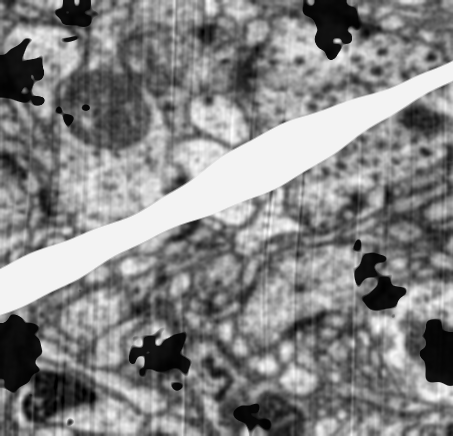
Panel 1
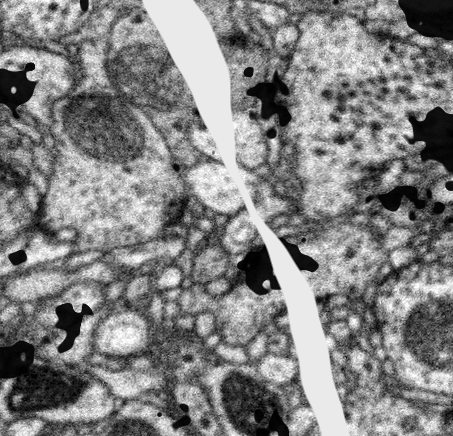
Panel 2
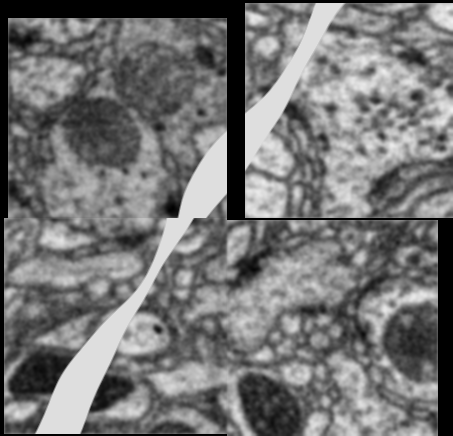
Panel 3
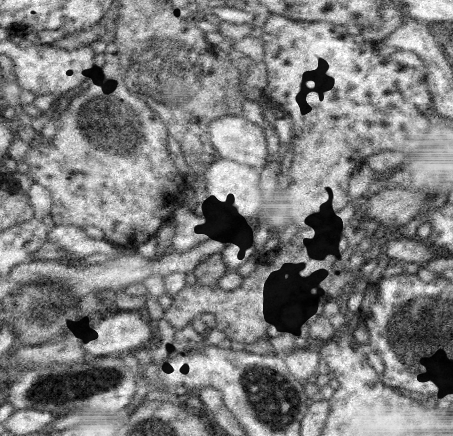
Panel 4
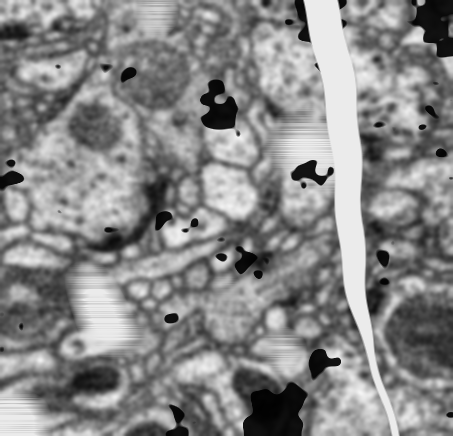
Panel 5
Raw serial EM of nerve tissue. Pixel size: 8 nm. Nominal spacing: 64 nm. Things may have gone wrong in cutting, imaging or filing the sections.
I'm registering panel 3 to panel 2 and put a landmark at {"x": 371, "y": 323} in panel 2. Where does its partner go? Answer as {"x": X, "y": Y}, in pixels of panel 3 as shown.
{"x": 355, "y": 334}

